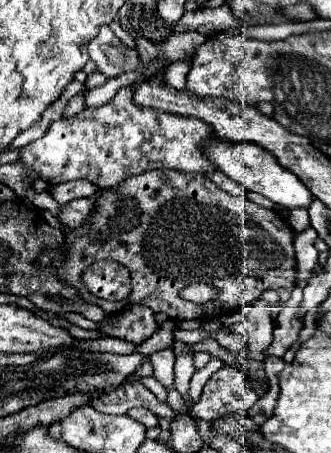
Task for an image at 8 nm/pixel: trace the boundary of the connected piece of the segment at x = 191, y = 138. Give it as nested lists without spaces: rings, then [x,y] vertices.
[[[124,86],[104,106],[84,108],[78,116],[68,120],[54,120],[42,138],[22,150],[20,160],[52,184],[84,178],[98,188],[112,188],[128,176],[154,168],[172,168],[192,174],[214,170],[212,162],[200,152],[200,144],[208,136],[212,136],[212,128],[198,118],[136,106],[132,86]]]

